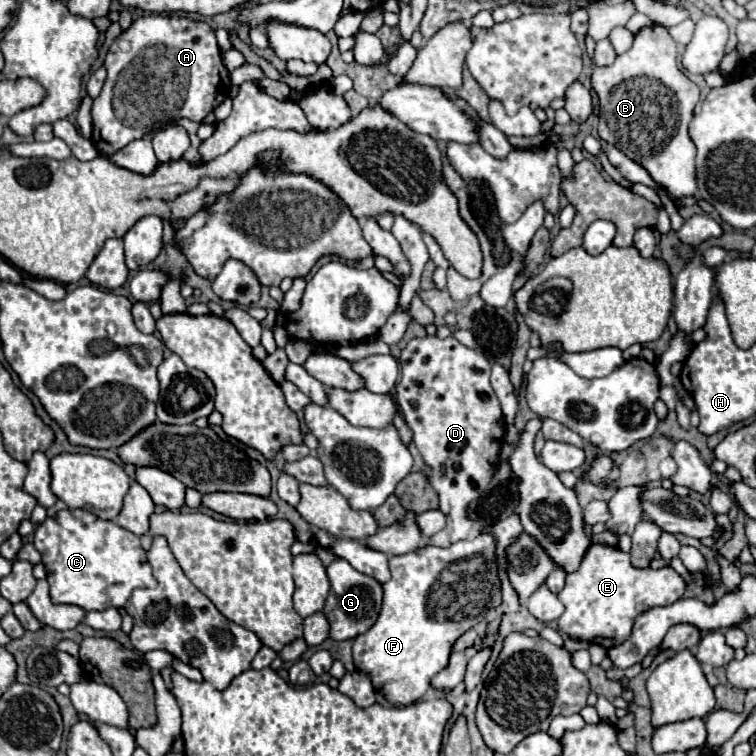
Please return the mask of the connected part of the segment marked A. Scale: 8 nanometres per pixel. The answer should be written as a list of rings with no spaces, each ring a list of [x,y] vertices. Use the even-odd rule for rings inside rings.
[[[147,14],[136,19],[110,45],[104,67],[108,71],[108,77],[92,107],[92,143],[100,153],[106,155],[182,117],[200,123],[208,113],[214,111],[216,105],[226,99],[232,85],[228,69],[222,65],[220,47],[216,43],[212,27],[202,21],[190,21],[187,16],[180,14]]]

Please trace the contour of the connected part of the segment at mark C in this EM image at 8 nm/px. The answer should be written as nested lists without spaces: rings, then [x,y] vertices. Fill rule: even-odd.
[[[64,509],[40,523],[34,531],[34,547],[42,553],[42,563],[46,567],[46,579],[50,583],[50,595],[54,603],[78,605],[84,611],[102,611],[108,607],[120,609],[132,591],[156,585],[146,553],[140,547],[140,537],[84,509]]]

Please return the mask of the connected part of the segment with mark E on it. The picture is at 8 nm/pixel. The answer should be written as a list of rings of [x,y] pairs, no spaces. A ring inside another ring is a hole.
[[[592,543],[580,567],[566,575],[566,585],[558,593],[558,599],[566,607],[558,619],[558,629],[564,637],[582,639],[602,645],[604,649],[612,649],[632,635],[632,623],[638,615],[652,607],[672,605],[684,595],[684,589],[684,579],[670,565],[664,565],[662,569],[638,569],[632,567],[630,555],[622,553],[618,547]]]

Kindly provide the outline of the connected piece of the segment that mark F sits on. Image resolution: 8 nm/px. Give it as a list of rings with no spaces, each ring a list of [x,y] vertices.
[[[480,533],[480,535],[474,537],[474,539],[458,541],[458,543],[450,545],[450,547],[446,547],[446,549],[440,549],[440,547],[420,547],[420,549],[416,549],[416,551],[412,551],[412,553],[392,557],[392,559],[388,561],[388,565],[390,565],[392,577],[390,577],[390,581],[386,581],[386,583],[382,585],[382,589],[384,589],[384,601],[382,601],[380,615],[378,615],[376,623],[374,623],[366,633],[354,637],[354,641],[352,641],[352,657],[354,657],[354,667],[356,667],[358,671],[366,673],[366,675],[372,679],[374,691],[380,693],[388,703],[392,703],[392,705],[410,705],[410,703],[422,699],[422,695],[424,695],[424,693],[428,691],[428,687],[430,687],[432,677],[448,665],[448,655],[450,655],[450,651],[452,651],[454,641],[456,641],[462,633],[466,633],[468,629],[472,629],[476,623],[484,621],[486,609],[500,605],[500,581],[498,581],[498,573],[496,573],[496,565],[494,565],[494,539],[492,539],[490,533]]]

